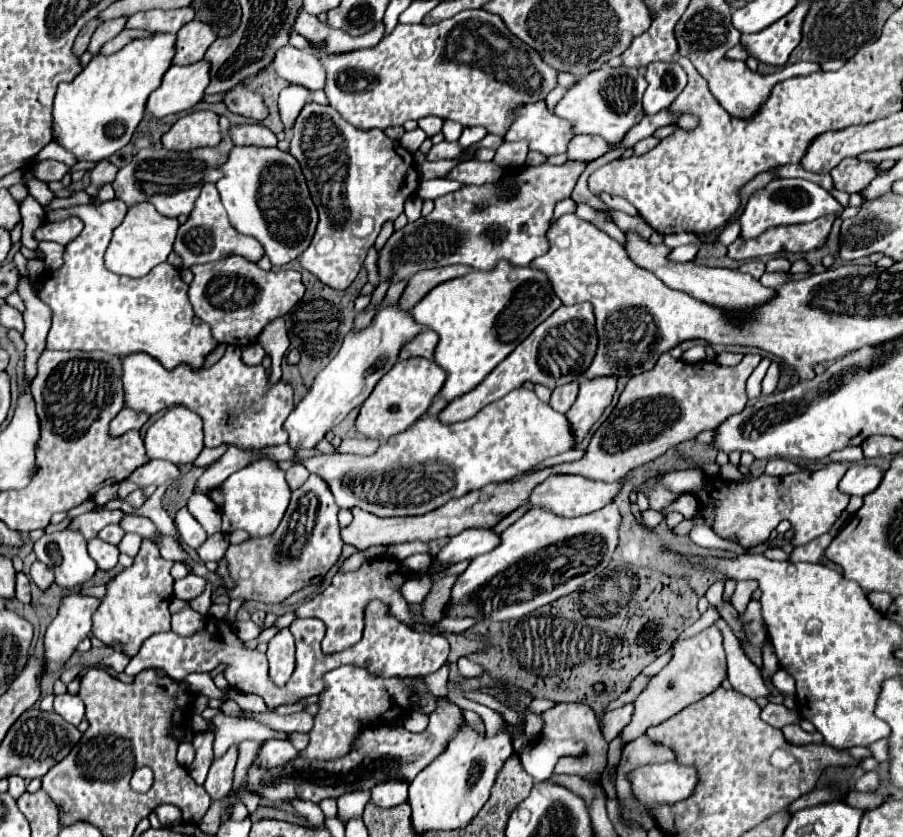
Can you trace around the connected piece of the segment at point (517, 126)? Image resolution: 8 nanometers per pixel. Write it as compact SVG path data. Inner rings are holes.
M536 102L520 106L518 116L504 138L508 142L528 140L530 150L542 152L544 156L566 154L568 142L574 138L572 126L572 122L548 112L546 102Z

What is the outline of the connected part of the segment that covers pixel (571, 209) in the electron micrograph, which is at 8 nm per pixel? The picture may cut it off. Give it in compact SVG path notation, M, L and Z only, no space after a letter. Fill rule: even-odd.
M566 198L566 200L560 200L558 204L556 204L554 209L554 216L552 216L552 220L550 220L550 224L554 224L556 222L556 218L560 218L562 214L572 214L576 212L576 202L572 200L572 198Z

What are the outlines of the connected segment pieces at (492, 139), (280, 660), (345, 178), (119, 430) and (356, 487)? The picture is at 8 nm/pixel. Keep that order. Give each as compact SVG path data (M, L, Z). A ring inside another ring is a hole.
M488 133L480 142L470 146L470 150L479 149L479 148L490 148L493 150L497 150L499 146L503 143L504 138L496 135Z
M288 628L280 630L268 646L268 662L270 662L270 678L282 686L294 672L294 636Z
M306 104L296 118L288 152L300 162L310 196L318 208L320 220L316 234L300 256L300 266L334 290L346 290L358 276L364 258L374 244L384 222L396 220L404 212L404 202L418 192L418 172L414 156L388 138L382 130L358 130L346 122L332 106ZM362 217L374 220L372 234L358 237L354 225Z
M124 408L114 420L112 420L112 424L110 424L110 434L112 436L120 436L120 434L124 434L124 432L128 432L128 430L140 430L144 424L146 424L146 420L148 420L150 416L146 414L146 412L134 412L134 410L130 410L130 408Z
M518 388L488 404L470 420L442 424L438 416L426 416L406 432L382 442L370 456L318 454L312 458L300 458L288 444L256 450L228 446L226 454L198 478L194 492L210 492L230 474L246 468L258 458L272 458L274 462L296 460L296 464L306 466L310 474L320 476L328 484L340 508L360 508L380 518L420 516L440 508L452 498L462 498L472 490L480 490L486 484L518 478L542 460L562 454L572 446L574 436L570 434L566 416L538 400L532 390Z

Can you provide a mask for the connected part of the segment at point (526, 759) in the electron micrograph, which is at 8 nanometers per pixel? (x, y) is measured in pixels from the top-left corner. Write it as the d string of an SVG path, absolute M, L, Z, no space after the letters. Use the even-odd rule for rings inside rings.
M534 740L526 746L522 752L522 766L524 770L538 782L538 780L548 780L554 772L556 762L562 756L572 756L580 758L586 750L586 744L580 740Z

